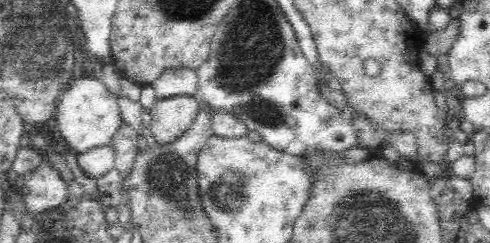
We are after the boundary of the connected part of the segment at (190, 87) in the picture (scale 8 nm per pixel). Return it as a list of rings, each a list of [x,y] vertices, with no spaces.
[[[170,68],[151,85],[159,100],[178,96],[194,97],[198,89],[197,71],[191,68]]]

